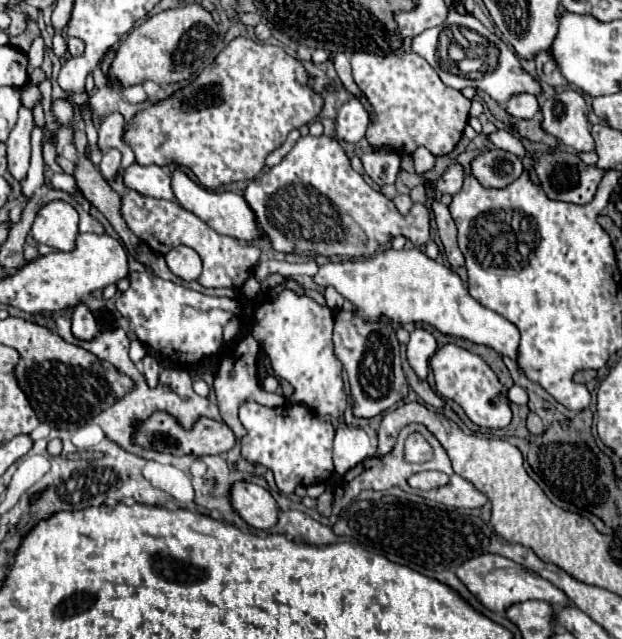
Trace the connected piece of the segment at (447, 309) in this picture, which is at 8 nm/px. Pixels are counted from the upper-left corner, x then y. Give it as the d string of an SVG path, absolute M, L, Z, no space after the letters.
M386 249L368 259L326 261L314 275L314 283L324 289L334 287L356 307L354 313L368 323L376 323L382 317L400 325L422 321L444 335L456 335L472 343L486 345L502 355L508 355L512 361L518 361L518 327L502 315L482 307L470 297L458 273L436 263L418 249Z

